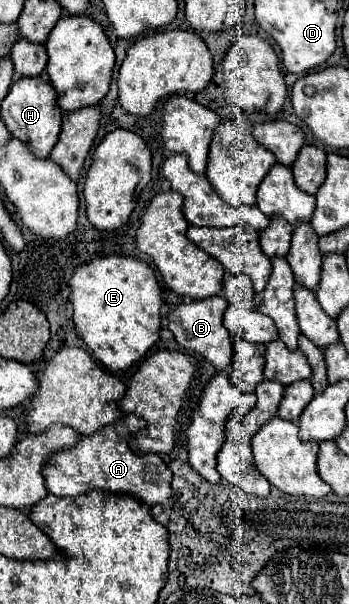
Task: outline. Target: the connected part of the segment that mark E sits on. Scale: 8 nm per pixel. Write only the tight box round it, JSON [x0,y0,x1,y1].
[70,255,162,371]

